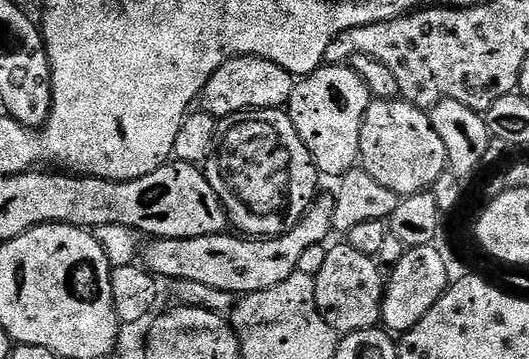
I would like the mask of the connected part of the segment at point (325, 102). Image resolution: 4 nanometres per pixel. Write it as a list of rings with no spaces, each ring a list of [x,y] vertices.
[[[322,64],[313,74],[304,75],[294,85],[287,103],[287,113],[291,124],[295,124],[295,132],[299,132],[299,140],[303,140],[307,152],[311,152],[313,163],[316,164],[322,175],[334,174],[334,176],[340,176],[358,165],[361,156],[359,132],[370,101],[371,95],[367,84],[349,64],[339,66]]]

